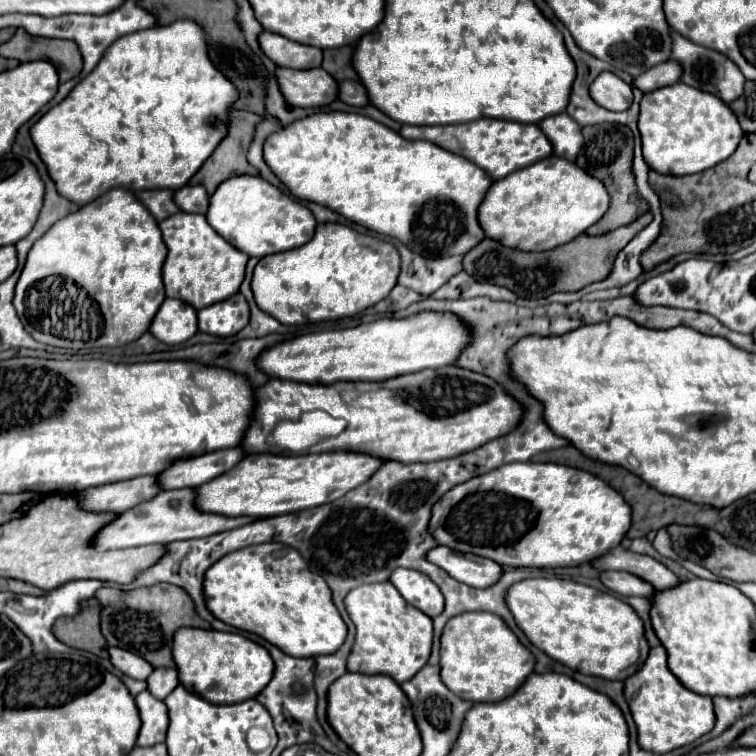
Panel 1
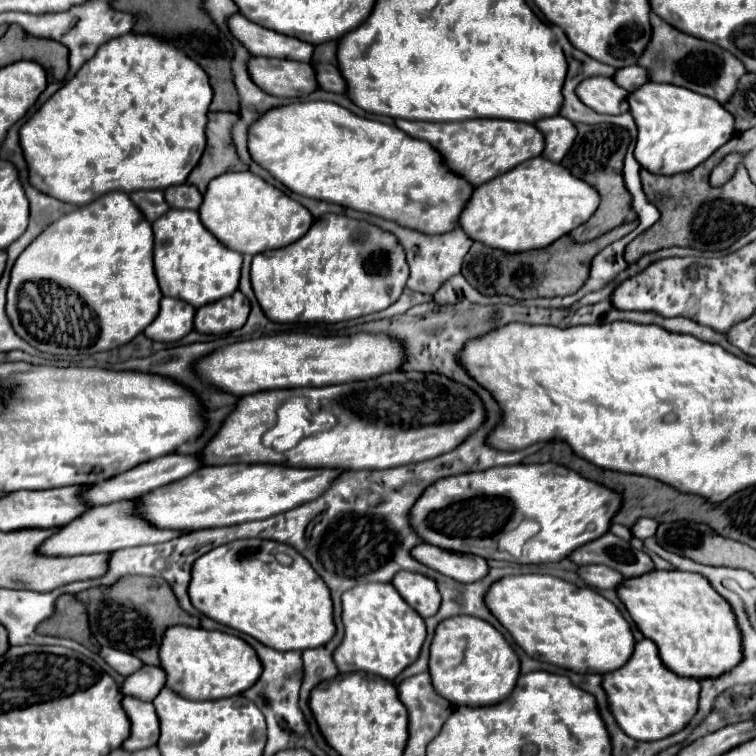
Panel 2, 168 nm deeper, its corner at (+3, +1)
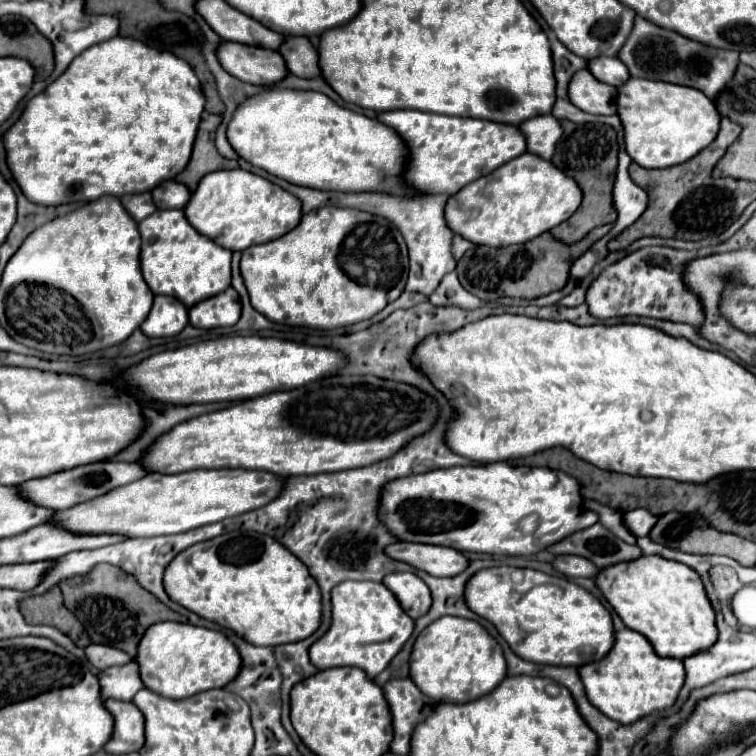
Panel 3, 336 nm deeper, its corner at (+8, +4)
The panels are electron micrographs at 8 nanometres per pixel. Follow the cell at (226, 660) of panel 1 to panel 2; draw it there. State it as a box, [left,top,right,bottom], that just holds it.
[159,626,263,700]

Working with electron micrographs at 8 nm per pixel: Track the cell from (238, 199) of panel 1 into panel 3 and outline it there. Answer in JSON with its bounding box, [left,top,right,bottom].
[184,169,302,251]

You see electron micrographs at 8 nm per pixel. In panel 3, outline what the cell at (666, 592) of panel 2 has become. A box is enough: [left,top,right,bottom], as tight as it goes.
[594,555,716,657]

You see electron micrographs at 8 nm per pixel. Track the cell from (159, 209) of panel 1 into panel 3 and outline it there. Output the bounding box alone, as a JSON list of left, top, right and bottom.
[120,193,156,223]

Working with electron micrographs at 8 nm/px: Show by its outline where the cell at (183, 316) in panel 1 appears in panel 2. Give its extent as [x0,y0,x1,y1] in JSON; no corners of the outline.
[145,298,195,342]

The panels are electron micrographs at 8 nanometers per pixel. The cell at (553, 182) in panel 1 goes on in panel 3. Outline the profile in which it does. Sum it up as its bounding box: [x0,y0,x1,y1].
[444,153,582,247]

